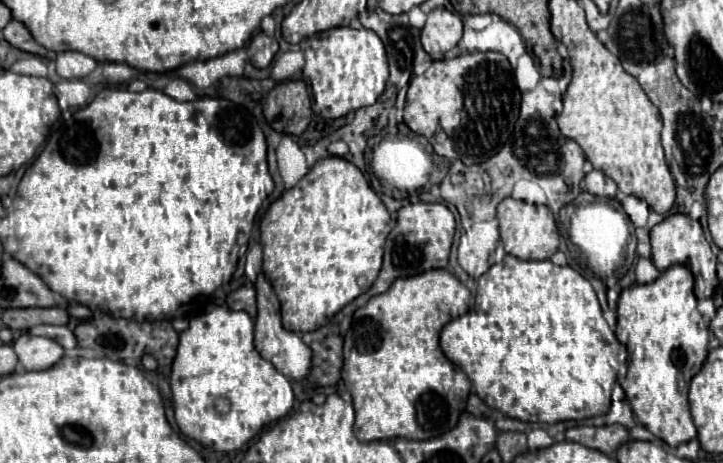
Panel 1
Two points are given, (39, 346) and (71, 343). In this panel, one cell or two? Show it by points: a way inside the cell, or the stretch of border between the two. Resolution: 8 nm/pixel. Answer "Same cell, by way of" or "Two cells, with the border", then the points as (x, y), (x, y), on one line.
Two cells, with the border (29, 332), (30, 334), (36, 336), (49, 337), (49, 339), (57, 341), (57, 343), (59, 343), (61, 347), (64, 347), (68, 352)

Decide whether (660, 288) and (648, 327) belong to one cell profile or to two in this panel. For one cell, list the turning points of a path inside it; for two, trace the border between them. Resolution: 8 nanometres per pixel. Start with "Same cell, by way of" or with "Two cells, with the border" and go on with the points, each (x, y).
Same cell, by way of (658, 310)

